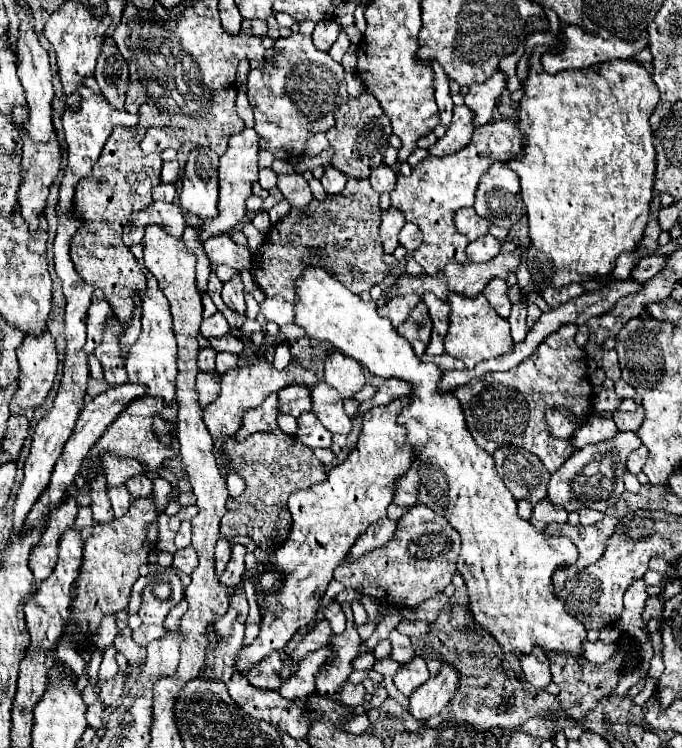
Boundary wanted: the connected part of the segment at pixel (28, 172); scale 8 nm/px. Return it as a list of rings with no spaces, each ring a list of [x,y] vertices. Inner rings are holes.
[[[15,107],[13,109],[13,123],[15,127],[21,131],[21,139],[23,139],[23,159],[21,159],[21,185],[19,185],[19,207],[21,207],[21,215],[29,225],[29,231],[35,233],[37,225],[39,225],[39,215],[45,209],[45,201],[49,195],[49,185],[53,183],[53,179],[59,173],[59,163],[61,163],[61,145],[57,139],[51,139],[47,143],[35,143],[31,137],[25,137],[25,121],[29,117],[27,107]]]

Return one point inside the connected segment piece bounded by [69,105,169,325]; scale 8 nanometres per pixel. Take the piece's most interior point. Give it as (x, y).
(123, 178)

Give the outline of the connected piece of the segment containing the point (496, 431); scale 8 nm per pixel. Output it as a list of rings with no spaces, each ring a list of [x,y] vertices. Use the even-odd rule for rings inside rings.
[[[575,323],[563,325],[555,333],[547,335],[533,355],[517,367],[503,373],[487,373],[481,379],[473,379],[453,391],[465,411],[467,425],[473,425],[473,439],[479,447],[493,453],[495,449],[513,445],[515,439],[521,439],[521,447],[535,453],[549,473],[555,473],[567,461],[567,457],[575,451],[571,439],[553,439],[543,417],[547,409],[563,405],[569,407],[575,421],[581,423],[591,411],[593,387],[587,377],[587,355],[575,343],[575,333]],[[565,391],[569,391],[569,395]]]

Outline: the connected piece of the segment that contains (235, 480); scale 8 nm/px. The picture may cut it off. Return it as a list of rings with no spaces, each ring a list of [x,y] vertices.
[[[229,471],[227,473],[227,485],[229,485],[229,495],[231,497],[239,497],[245,491],[245,481],[235,471]]]

